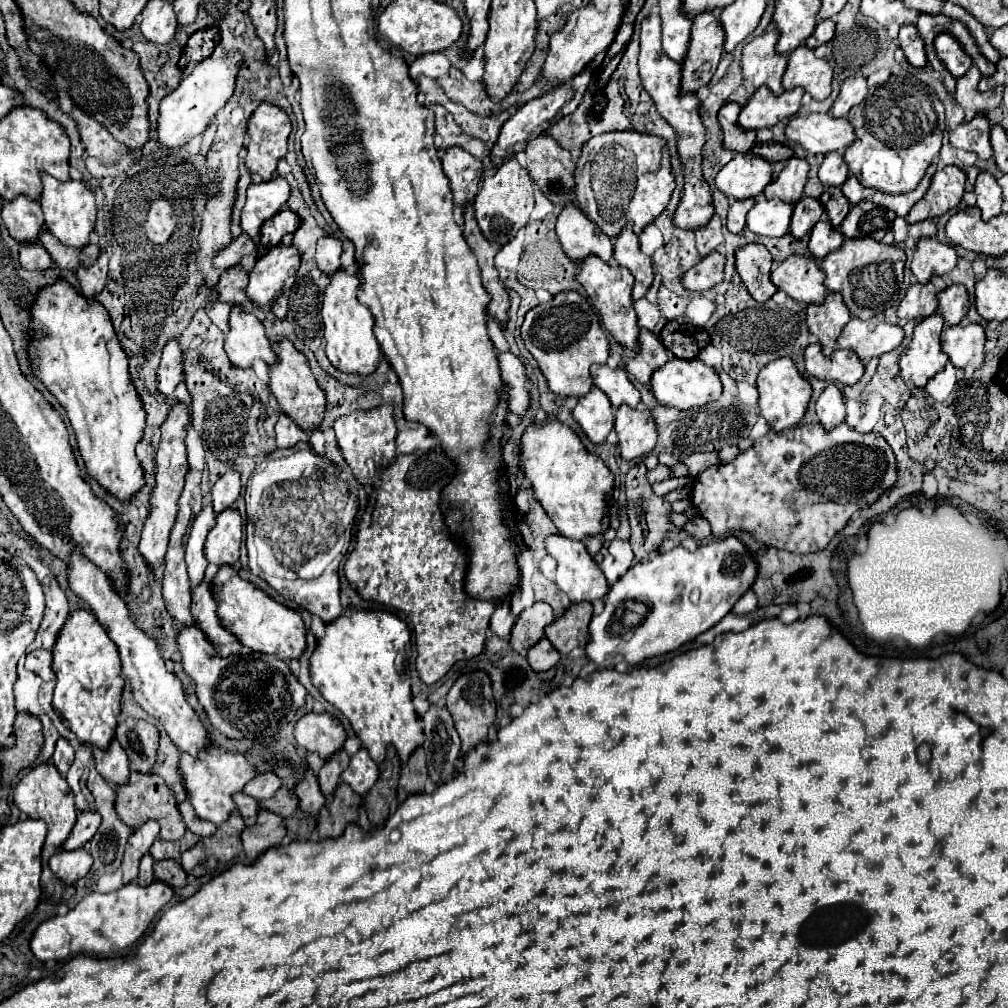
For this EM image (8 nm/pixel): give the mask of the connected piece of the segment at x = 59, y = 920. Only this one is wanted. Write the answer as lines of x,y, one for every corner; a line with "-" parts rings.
136,882
122,886
120,890
100,894
92,892
86,898
82,898
68,914
54,916
50,920
44,920
32,934
32,954
40,962
48,960
64,960
74,954
108,954
116,950
124,950
132,946
148,928
156,912
168,904
172,898
172,888
162,882
152,882
150,886
142,888

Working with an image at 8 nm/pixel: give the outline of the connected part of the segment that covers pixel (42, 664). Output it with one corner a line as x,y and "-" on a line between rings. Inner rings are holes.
34,650
26,654
26,670
32,670
42,680
54,680
52,672
52,650

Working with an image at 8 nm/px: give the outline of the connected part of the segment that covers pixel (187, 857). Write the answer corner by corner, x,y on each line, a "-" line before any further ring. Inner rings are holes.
232,812
228,822
218,826
218,830
212,836
200,838
200,842
194,848
182,854
180,864
186,870
186,874
204,876
222,866
228,866
242,852
240,834
244,828
246,826
240,812

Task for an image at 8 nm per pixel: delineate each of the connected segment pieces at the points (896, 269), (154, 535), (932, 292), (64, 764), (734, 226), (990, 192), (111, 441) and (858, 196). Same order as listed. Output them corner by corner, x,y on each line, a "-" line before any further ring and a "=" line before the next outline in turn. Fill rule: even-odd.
846,238
838,250
820,262
820,268
826,274
824,286
844,296
852,318
872,318
896,304
904,278
904,262
906,254
900,246
886,246
872,238
=
178,402
172,408
172,412
168,414
166,422
162,424
162,436
160,436
160,444
158,444
158,452
156,452
156,486
152,490
150,514
148,514
146,522
144,522
142,540
140,540
140,546
138,546
152,570
156,570
156,568
160,568
164,564
170,530
174,526
176,512
178,512
178,498
180,498
180,492
184,488
184,476
188,472
186,444
184,444
188,420
190,420
190,404
=
932,276
928,284
912,284
900,302
898,318
926,318
938,308
938,292
946,288
940,276
=
60,738
60,740
56,742
54,766
58,768
58,772
60,772
62,776
68,772
68,768
70,768
70,764
72,764
72,760
74,760
74,750
72,750
72,746
68,744
68,740
=
748,198
748,200
736,200
730,206
728,218
726,218
726,226
728,226
730,232
734,232
734,234
742,232
742,228
746,226
746,214
754,206
754,202
756,202
756,198
=
980,172
976,180
978,208
982,210
982,218
990,220
1002,212
1002,188
990,172
=
60,280
40,290
32,306
32,328
34,374
68,412
88,474
118,500
130,500
144,486
134,448
142,438
146,412
128,376
128,356
120,348
106,308
=
850,176
850,178
842,184
842,192
844,192
844,196
850,200
850,204
858,204
860,200
872,198
872,194
874,194
876,190
862,186
860,180
856,180
856,176

